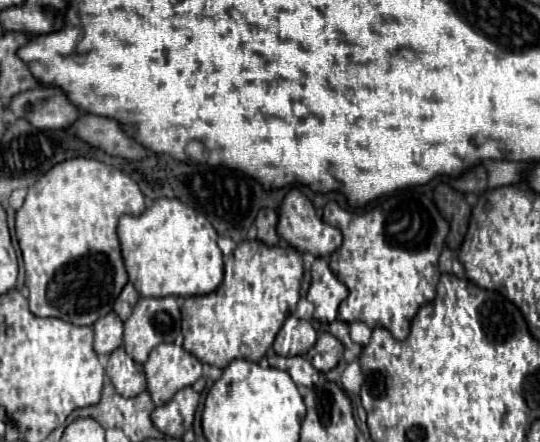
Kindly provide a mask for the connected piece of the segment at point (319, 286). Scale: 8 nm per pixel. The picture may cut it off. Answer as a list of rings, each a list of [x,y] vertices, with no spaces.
[[[318,257],[312,265],[312,283],[306,295],[306,299],[314,303],[314,319],[322,323],[332,323],[338,317],[338,305],[346,297],[346,285],[336,279],[336,275],[328,267],[328,261]]]

